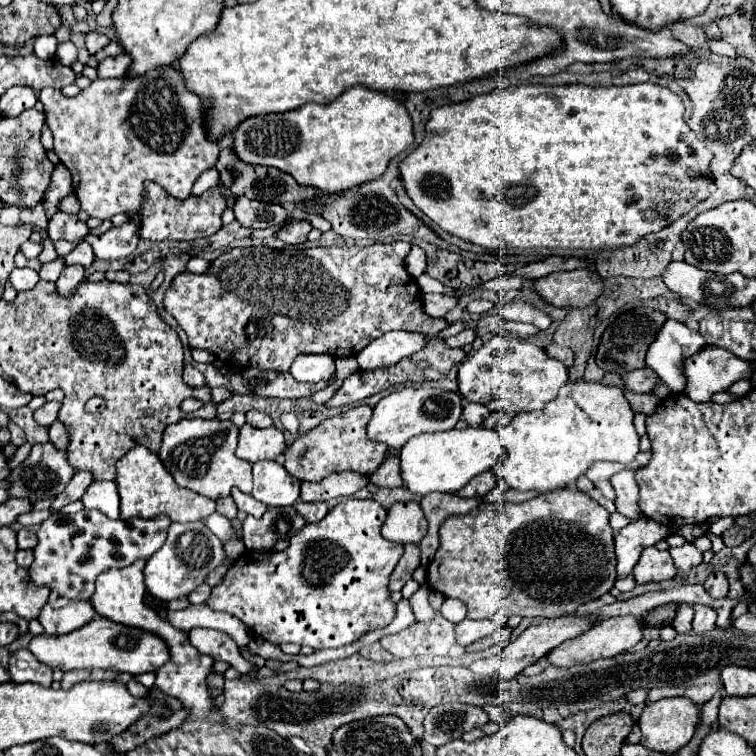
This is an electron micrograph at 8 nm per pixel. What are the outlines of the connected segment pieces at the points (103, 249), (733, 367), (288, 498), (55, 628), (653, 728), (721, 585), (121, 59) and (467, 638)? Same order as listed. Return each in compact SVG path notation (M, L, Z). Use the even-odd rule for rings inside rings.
M129 221L121 227L111 227L103 235L89 233L85 241L93 247L97 259L105 259L105 261L123 259L135 251L139 241L139 229Z
M703 347L683 361L685 389L683 395L697 403L711 403L715 393L727 391L735 381L751 377L749 363L723 351L723 347Z
M257 461L253 465L251 495L269 507L295 505L299 499L299 487L301 481L289 475L289 471L285 471L285 467L277 461Z
M51 599L41 615L39 621L45 627L47 635L65 635L71 633L79 627L83 627L85 623L89 623L95 617L95 609L91 607L89 601L79 601L79 603L71 603L69 599Z
M665 697L655 703L647 703L639 717L639 727L643 733L641 743L647 749L663 751L665 755L675 755L681 747L685 747L691 741L699 723L699 715L699 705L687 697Z
M715 571L709 575L709 579L705 581L705 591L711 595L711 597L727 597L727 577L721 573L721 571Z
M127 55L107 57L103 63L97 65L97 77L99 79L123 79L123 71L127 71Z
M463 619L461 623L457 623L455 631L457 631L457 643L459 645L469 645L477 639L483 639L487 635L491 635L499 625L493 619L481 619L481 621L471 621L471 619Z

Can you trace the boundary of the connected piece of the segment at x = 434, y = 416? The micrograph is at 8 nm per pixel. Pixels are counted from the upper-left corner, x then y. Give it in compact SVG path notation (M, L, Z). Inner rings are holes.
M403 387L389 393L373 407L373 417L367 425L367 437L375 443L385 443L389 449L401 449L415 435L453 429L461 417L461 409L459 393L435 387Z

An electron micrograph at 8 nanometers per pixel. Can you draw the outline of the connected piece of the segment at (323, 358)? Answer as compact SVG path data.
M297 355L291 363L289 373L301 383L317 383L335 375L335 357L333 355Z

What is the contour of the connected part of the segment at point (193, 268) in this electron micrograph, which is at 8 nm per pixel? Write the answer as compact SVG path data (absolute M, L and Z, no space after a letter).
M191 257L189 263L187 263L187 271L191 271L191 273L205 273L209 269L209 265L211 265L211 261L207 261L203 257Z

